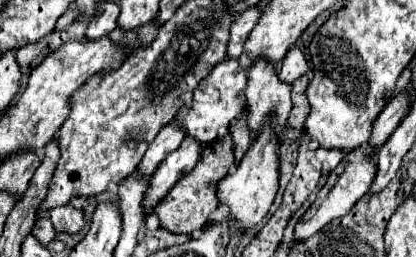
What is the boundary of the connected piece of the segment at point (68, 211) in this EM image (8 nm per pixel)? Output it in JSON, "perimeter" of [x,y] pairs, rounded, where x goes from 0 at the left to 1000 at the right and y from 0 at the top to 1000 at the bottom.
{"perimeter":[[[151,798],[151,805],[127,805],[123,813],[123,860],[137,907],[156,899],[156,907],[185,907],[200,883],[200,821],[180,813],[171,798]]]}

